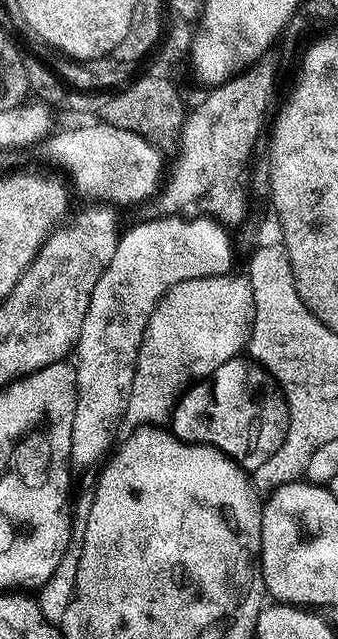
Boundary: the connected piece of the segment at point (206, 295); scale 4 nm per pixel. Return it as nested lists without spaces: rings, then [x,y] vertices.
[[[231,272],[210,278],[184,280],[158,301],[146,325],[138,349],[132,388],[126,395],[126,413],[122,416],[121,425],[127,431],[147,424],[165,423],[165,418],[167,421],[173,415],[178,399],[189,387],[199,380],[209,379],[216,368],[220,368],[220,364],[239,357],[247,349],[254,323],[254,297],[249,277],[237,278],[236,274]]]

